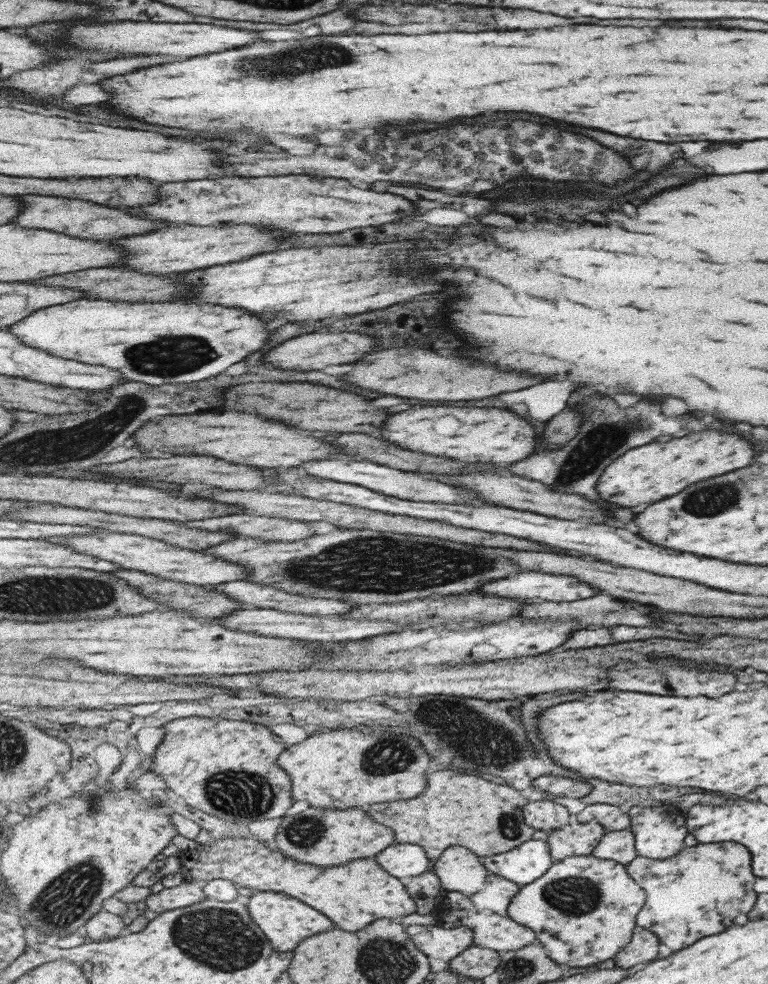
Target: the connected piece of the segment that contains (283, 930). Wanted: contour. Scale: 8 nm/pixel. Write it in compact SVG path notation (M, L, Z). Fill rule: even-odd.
M254 892L253 896L246 900L249 913L253 916L253 921L265 931L267 938L270 938L271 944L279 950L279 952L289 952L295 950L305 938L327 932L331 928L335 928L335 922L331 922L331 918L327 918L325 914L321 914L319 910L307 906L305 902L297 898L291 898L289 894L282 892Z

